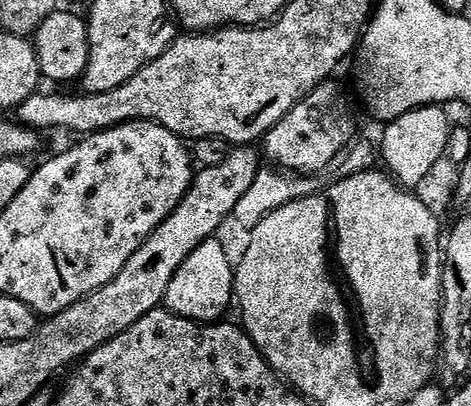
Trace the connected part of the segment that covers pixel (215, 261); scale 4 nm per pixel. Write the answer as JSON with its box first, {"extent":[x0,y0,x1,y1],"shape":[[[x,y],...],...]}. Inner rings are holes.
{"extent":[164,239,236,323],"shape":[[[213,239],[194,247],[186,258],[186,263],[178,267],[174,279],[170,279],[170,287],[164,296],[164,305],[169,313],[177,313],[191,321],[216,323],[228,308],[234,305],[236,275],[234,261],[228,258],[220,239]]]}

